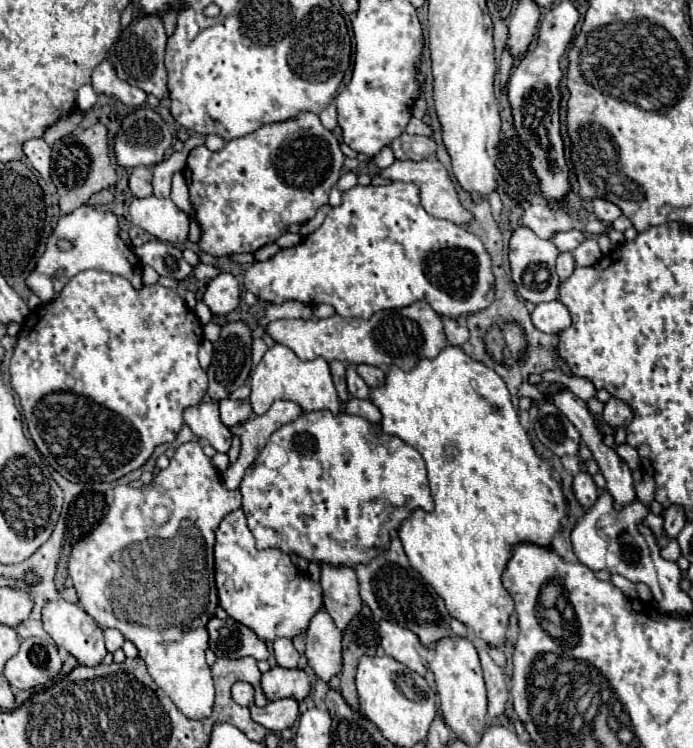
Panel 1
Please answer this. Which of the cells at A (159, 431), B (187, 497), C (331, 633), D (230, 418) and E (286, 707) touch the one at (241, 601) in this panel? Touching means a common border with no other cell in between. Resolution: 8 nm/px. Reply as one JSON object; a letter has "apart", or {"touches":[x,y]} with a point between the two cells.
{"A":"apart","B":{"touches":[213,553]},"C":{"touches":[310,620]},"D":"apart","E":"apart"}

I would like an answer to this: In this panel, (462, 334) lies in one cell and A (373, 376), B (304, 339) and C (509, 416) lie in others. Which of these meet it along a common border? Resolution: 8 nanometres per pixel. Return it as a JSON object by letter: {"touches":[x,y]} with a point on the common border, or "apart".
{"A":"apart","B":{"touches":[442,328]},"C":{"touches":[455,345]}}

